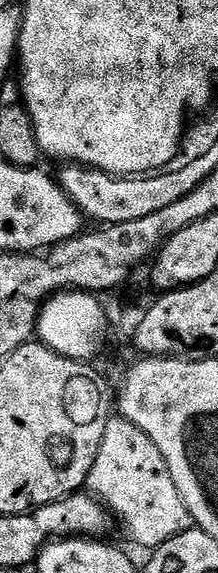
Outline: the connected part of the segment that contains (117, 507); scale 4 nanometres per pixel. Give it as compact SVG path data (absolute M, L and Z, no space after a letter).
M113 417L105 425L105 437L101 437L101 449L97 449L97 461L93 461L93 469L85 484L86 490L94 495L116 520L123 522L127 535L139 547L154 549L177 537L182 531L190 531L193 520L181 493L177 493L177 485L173 485L173 477L169 473L169 465L165 465L165 457L161 457L161 449L133 425L133 421L122 417Z

